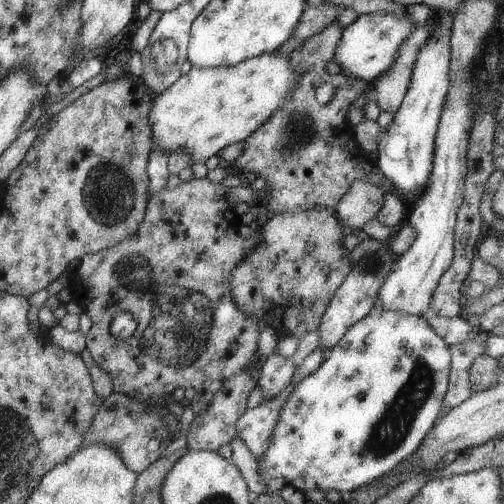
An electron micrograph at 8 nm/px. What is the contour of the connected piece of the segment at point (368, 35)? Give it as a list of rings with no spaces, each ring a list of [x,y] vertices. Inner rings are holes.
[[[407,11],[404,14],[374,12],[360,15],[356,21],[342,30],[342,38],[336,46],[333,59],[340,65],[340,74],[371,84],[375,78],[390,70],[390,66],[396,62],[400,46],[408,40],[408,36],[414,32],[414,29]]]

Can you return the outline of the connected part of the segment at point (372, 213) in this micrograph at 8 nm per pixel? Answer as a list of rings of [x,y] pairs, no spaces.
[[[366,180],[354,182],[333,209],[334,214],[346,231],[363,229],[382,210],[385,202],[383,194],[381,188]]]

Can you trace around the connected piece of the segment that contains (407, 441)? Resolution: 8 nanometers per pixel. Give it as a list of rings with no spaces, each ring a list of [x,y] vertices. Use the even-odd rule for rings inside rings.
[[[374,306],[368,316],[364,316],[358,320],[342,338],[340,342],[329,351],[329,355],[324,360],[324,364],[314,372],[306,376],[288,396],[282,410],[280,418],[276,424],[276,430],[272,434],[272,442],[264,452],[264,456],[257,460],[258,474],[264,481],[272,478],[284,478],[286,485],[294,486],[296,490],[304,493],[310,490],[320,490],[329,492],[336,490],[345,496],[354,490],[360,489],[368,485],[374,480],[380,479],[382,476],[390,473],[398,464],[408,460],[422,444],[422,440],[430,433],[430,430],[436,425],[437,420],[441,416],[444,398],[449,386],[449,375],[451,372],[451,353],[448,344],[444,342],[444,338],[440,338],[438,334],[426,322],[424,316],[415,316],[412,314],[403,314],[384,310]]]

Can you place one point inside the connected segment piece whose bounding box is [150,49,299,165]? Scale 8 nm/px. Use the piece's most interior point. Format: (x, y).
(207, 109)

